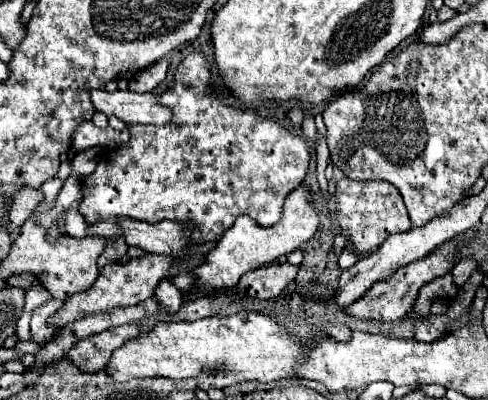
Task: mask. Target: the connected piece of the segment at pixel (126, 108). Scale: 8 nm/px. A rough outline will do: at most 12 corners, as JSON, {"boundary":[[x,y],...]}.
{"boundary":[[93,90],[97,112],[125,124],[165,124],[157,94]]}

